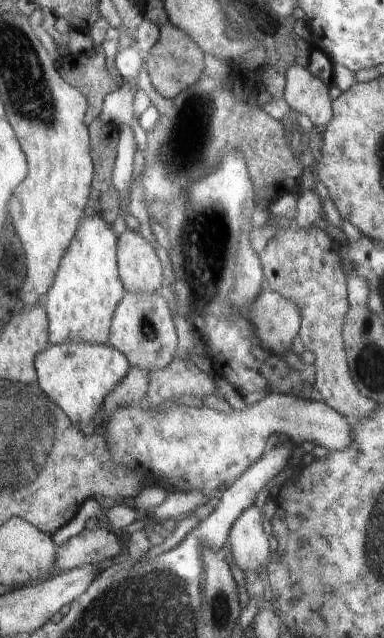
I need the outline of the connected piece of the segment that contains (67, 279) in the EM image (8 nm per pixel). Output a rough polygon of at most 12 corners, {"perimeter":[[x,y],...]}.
{"perimeter":[[82,216],[43,300],[50,344],[108,345],[117,238]]}

